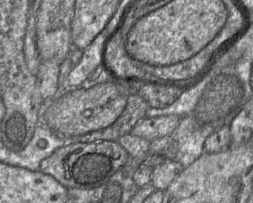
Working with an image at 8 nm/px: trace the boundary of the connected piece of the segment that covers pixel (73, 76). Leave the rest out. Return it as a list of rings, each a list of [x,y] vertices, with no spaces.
[[[104,28],[91,44],[83,50],[81,60],[68,74],[67,83],[70,87],[80,87],[82,83],[88,80],[91,74],[98,70],[101,74],[105,75],[103,67],[105,49],[108,44],[106,29]]]

